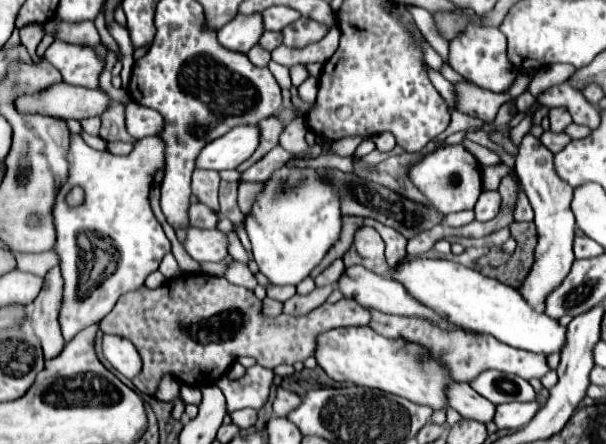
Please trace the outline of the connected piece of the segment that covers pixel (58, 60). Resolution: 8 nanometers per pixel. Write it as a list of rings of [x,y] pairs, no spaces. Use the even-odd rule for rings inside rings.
[[[54,41],[44,55],[58,71],[62,73],[63,81],[88,88],[96,88],[100,73],[104,69],[104,61],[96,55],[90,45],[72,45],[66,41]]]

